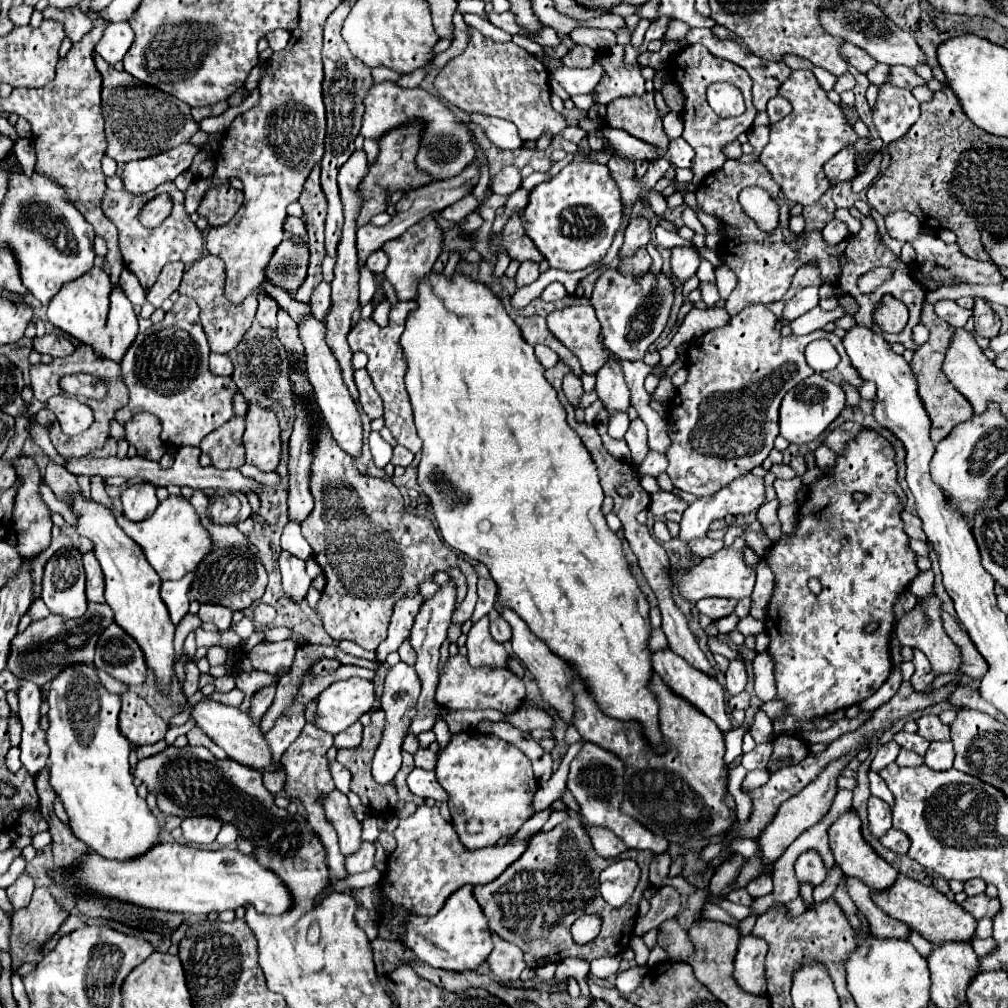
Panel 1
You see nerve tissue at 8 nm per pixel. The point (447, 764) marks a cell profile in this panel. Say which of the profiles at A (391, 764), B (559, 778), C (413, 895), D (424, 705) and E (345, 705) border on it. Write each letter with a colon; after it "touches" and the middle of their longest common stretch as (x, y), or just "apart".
A: apart
B: touches (533, 797)
C: touches (462, 842)
D: apart
E: apart

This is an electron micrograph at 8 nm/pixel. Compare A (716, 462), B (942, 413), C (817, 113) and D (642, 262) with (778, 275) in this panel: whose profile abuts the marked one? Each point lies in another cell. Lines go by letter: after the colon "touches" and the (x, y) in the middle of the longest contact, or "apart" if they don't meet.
A: touches (747, 307)
B: touches (921, 311)
C: touches (771, 177)
D: apart

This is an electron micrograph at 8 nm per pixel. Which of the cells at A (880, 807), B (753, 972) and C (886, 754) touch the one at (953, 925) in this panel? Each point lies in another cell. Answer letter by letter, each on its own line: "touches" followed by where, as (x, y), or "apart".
A: apart
B: apart
C: apart

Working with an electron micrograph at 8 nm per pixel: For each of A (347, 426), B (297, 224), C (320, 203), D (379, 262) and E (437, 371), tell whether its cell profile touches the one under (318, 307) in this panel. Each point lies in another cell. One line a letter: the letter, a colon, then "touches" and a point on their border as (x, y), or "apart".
A: touches (316, 316)
B: apart
C: touches (312, 290)
D: apart
E: apart

